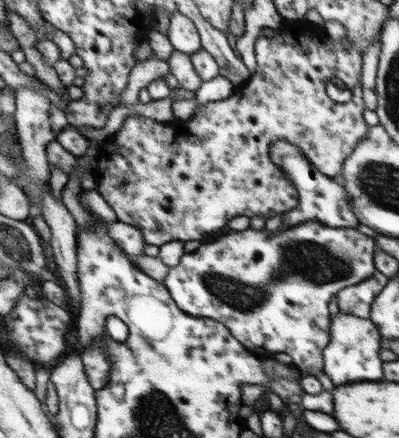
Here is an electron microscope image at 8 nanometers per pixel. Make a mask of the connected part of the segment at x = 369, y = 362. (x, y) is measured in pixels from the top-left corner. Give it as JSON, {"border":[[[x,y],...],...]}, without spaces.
{"border":[[[340,311],[331,320],[331,342],[323,351],[323,372],[326,373],[334,386],[346,384],[346,382],[362,382],[362,380],[380,380],[382,378],[383,361],[380,359],[382,334],[378,326],[369,319],[343,314]]]}

